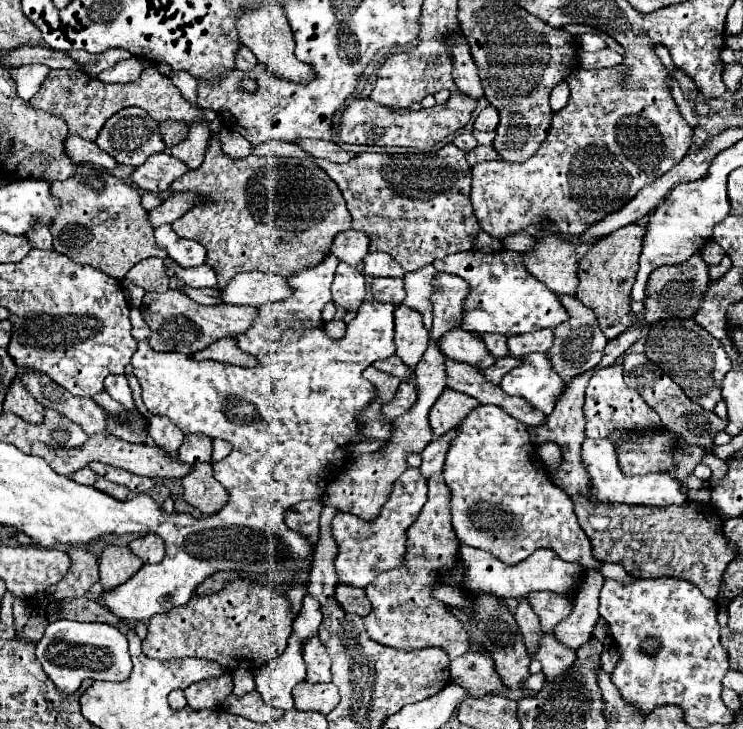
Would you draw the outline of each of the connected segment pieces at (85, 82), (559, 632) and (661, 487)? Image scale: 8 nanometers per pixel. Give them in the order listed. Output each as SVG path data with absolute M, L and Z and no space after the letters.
M155 67L143 69L143 77L125 85L109 85L77 69L53 69L49 77L45 79L43 87L39 89L39 93L29 103L35 109L43 109L65 119L69 125L69 133L77 133L89 141L95 141L97 133L101 131L103 123L111 117L111 113L117 113L119 109L131 107L131 105L145 109L157 123L163 123L169 119L181 121L185 125L205 121L211 133L219 133L219 127L221 127L221 119L215 111L203 111L203 109L193 107L187 99L183 99L181 91L171 83L171 79L161 75Z
M595 567L587 569L587 577L585 583L581 587L581 591L575 597L575 609L573 613L563 619L557 627L555 627L555 637L571 647L571 649L579 649L587 639L591 639L593 627L599 619L599 591L603 587L603 573Z
M585 439L583 443L583 463L585 469L591 475L591 501L593 503L625 503L625 505L651 505L651 507L669 507L669 505L681 505L687 501L685 495L681 495L679 485L675 479L667 473L655 473L655 475L641 475L641 477L627 477L617 467L617 455L615 455L615 443L609 439Z

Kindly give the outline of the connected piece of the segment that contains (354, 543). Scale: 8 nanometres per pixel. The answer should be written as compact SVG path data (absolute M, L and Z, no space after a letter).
M409 467L395 481L393 493L389 495L389 501L385 503L385 507L381 509L381 515L375 521L365 523L355 515L337 513L333 521L333 537L339 545L339 553L335 557L335 569L339 575L339 581L353 587L365 587L379 573L401 567L405 559L407 529L419 517L425 501L427 501L427 479L423 477L423 473L419 473L419 469Z

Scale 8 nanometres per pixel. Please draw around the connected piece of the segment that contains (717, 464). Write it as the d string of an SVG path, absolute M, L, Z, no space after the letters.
M707 453L707 457L703 457L703 463L705 463L705 465L709 465L709 467L711 467L711 471L713 471L713 475L711 475L709 483L711 483L711 485L717 485L717 483L719 483L719 479L723 479L723 475L727 473L727 463L725 463L725 461L721 461L719 457L713 457L711 453Z

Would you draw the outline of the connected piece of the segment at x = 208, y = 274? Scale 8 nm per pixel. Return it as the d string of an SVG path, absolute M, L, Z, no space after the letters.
M165 259L165 269L173 271L179 279L183 279L185 285L189 287L217 287L217 279L215 279L215 271L209 265L199 265L199 267L179 267L175 261Z

